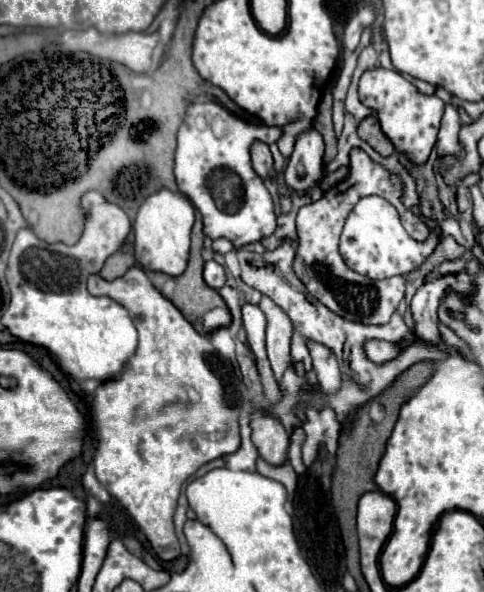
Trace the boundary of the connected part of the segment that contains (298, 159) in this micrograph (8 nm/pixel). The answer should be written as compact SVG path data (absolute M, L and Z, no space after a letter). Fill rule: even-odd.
M308 128L296 136L294 150L288 160L288 168L284 172L286 184L294 188L298 194L310 192L314 184L322 178L322 156L324 156L324 140L316 128Z

